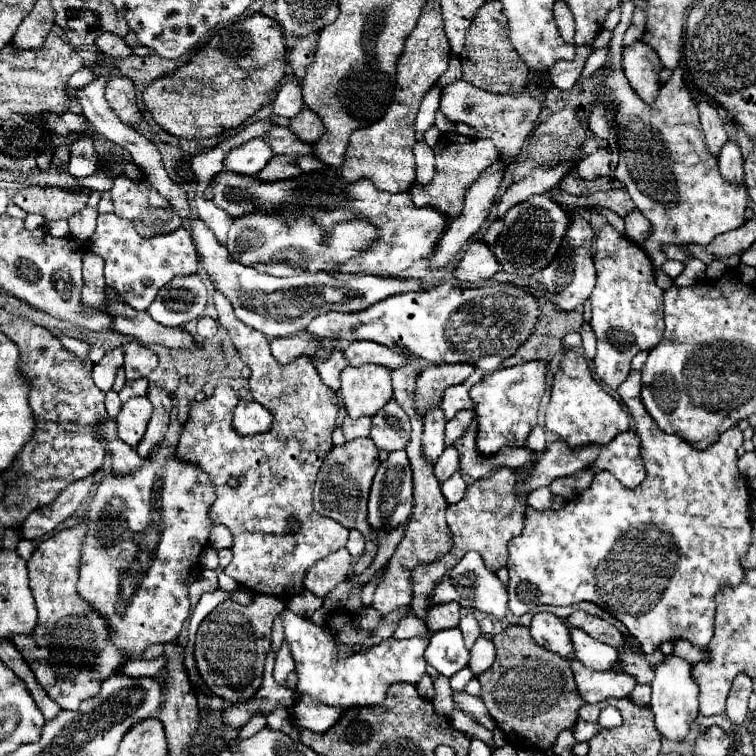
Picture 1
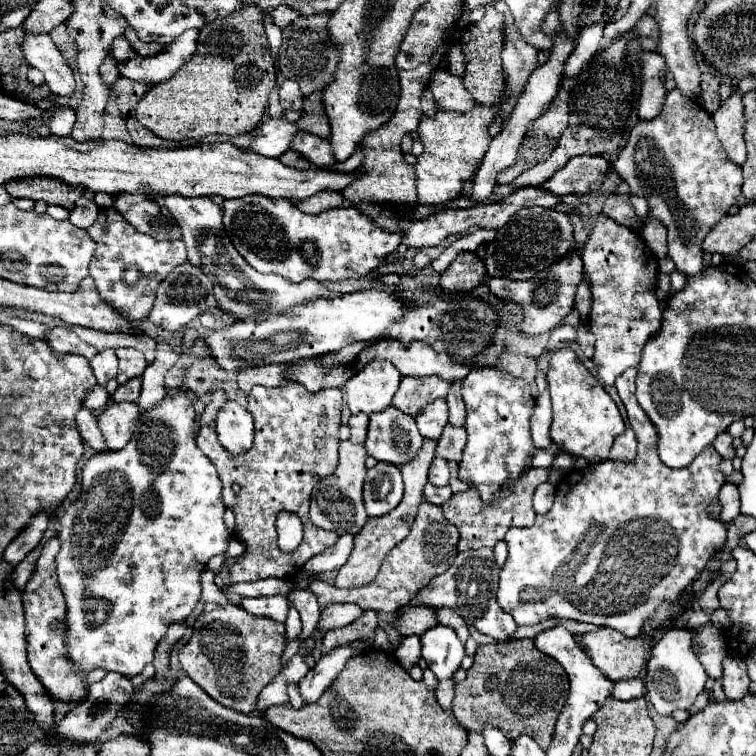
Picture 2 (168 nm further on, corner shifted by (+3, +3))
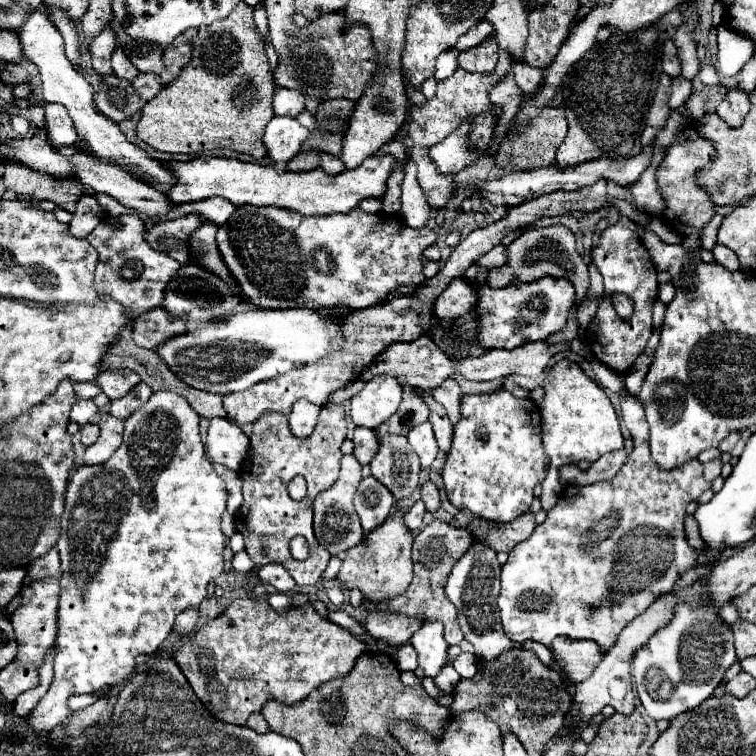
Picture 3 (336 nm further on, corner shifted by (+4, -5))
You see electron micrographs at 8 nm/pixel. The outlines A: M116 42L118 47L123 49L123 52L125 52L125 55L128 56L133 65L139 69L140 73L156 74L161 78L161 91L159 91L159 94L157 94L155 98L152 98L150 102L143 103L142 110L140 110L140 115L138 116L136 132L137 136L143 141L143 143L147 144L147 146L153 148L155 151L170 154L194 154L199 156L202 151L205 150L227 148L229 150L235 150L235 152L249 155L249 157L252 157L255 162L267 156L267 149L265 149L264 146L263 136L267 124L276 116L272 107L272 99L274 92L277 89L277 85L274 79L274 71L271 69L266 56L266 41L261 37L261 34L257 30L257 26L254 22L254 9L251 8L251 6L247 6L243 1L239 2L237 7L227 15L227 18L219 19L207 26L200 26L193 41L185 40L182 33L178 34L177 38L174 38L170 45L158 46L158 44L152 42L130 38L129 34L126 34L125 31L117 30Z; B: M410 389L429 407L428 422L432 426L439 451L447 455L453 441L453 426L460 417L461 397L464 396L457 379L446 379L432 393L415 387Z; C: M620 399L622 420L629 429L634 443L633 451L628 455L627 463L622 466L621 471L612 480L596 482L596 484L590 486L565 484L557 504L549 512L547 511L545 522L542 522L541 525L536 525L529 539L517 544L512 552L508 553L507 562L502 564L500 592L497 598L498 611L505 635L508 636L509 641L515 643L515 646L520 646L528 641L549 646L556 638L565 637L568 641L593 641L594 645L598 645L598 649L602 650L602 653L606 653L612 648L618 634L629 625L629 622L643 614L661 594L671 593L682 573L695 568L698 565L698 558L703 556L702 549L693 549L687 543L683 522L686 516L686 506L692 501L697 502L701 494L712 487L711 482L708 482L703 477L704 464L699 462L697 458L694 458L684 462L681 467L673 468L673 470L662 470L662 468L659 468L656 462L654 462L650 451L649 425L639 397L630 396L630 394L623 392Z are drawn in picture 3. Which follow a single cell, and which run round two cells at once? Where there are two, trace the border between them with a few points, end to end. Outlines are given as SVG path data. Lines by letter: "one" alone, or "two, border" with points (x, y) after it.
A: two, border (192, 41), (190, 59), (171, 82), (167, 85), (162, 85)
B: two, border (432, 393), (432, 397), (443, 408), (448, 420), (453, 425)
C: one

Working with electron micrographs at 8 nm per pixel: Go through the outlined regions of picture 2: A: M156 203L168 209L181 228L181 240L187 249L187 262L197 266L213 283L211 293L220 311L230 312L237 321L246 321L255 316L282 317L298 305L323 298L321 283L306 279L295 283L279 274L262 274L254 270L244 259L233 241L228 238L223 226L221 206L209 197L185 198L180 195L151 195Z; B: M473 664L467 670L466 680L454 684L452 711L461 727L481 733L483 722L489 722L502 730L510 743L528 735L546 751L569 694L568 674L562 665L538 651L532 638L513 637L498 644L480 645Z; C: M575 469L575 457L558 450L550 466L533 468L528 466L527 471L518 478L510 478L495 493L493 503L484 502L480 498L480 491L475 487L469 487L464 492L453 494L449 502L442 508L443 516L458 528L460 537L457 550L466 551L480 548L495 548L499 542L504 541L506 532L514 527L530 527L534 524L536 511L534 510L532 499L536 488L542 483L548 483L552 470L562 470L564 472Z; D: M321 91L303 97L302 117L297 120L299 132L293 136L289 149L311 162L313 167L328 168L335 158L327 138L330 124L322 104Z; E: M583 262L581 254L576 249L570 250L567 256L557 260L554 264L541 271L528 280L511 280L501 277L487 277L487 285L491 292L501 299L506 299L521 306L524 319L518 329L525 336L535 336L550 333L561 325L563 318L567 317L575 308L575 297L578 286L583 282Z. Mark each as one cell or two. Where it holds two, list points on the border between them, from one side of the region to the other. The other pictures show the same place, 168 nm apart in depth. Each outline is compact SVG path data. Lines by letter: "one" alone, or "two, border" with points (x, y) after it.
A: one
B: one
C: one
D: two, border (299, 131), (307, 131), (326, 139)
E: one

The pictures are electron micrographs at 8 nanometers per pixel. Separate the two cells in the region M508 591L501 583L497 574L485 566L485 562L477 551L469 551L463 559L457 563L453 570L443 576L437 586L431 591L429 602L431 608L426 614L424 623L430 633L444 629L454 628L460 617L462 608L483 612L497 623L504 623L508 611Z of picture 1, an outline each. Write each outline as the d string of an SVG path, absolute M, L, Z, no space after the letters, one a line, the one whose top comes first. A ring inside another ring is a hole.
M477 551L467 552L457 566L446 573L437 586L434 586L429 596L431 606L454 602L462 608L481 611L497 623L499 619L501 624L504 623L507 615L508 600L506 586L497 578L496 572L485 566L483 558Z
M454 602L432 605L424 619L426 629L429 629L430 633L435 633L436 631L454 628L459 622L461 610L462 607Z

